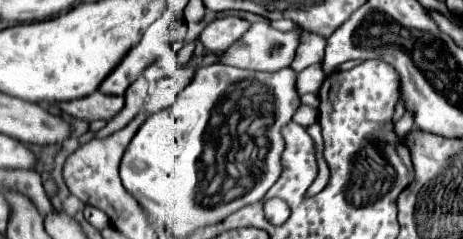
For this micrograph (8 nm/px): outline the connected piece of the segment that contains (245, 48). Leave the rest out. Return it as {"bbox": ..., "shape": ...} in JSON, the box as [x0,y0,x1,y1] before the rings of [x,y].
{"bbox":[222,21,300,71],"shape":[[[266,21],[264,23],[254,23],[240,41],[236,41],[230,49],[226,49],[226,53],[222,55],[222,63],[226,65],[234,65],[240,69],[250,69],[250,71],[278,71],[284,69],[292,63],[296,49],[300,45],[300,29],[294,31],[278,31],[272,29]]]}

